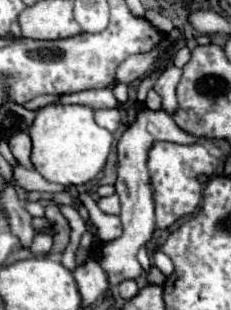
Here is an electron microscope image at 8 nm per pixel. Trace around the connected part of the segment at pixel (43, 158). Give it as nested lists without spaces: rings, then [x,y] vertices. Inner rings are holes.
[[[50,104],[42,108],[32,126],[32,164],[48,180],[64,186],[80,186],[96,178],[112,150],[114,136],[94,122],[94,110],[78,104]]]

